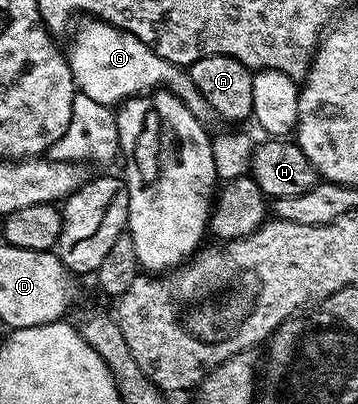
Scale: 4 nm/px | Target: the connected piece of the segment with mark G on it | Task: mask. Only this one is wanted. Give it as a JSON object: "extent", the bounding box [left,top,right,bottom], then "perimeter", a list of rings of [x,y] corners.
{"extent":[67,19,210,119],"perimeter":[[[96,19],[82,21],[85,22],[78,27],[73,42],[69,49],[67,48],[67,56],[73,81],[83,95],[95,99],[96,103],[117,107],[128,97],[167,89],[196,117],[205,119],[208,118],[207,115],[210,116],[208,103],[203,99],[203,95],[199,95],[195,83],[182,66],[155,55],[155,51],[151,51],[147,43],[143,43],[135,35],[116,29],[114,25]]]}

